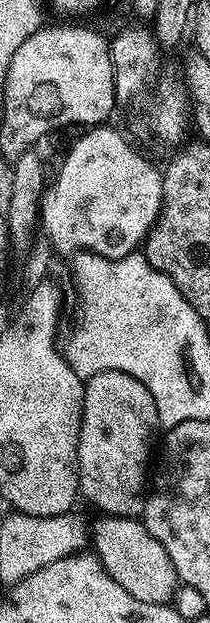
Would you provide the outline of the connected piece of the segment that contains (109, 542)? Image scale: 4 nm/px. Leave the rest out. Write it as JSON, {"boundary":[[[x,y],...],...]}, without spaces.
{"boundary":[[[100,517],[95,531],[89,534],[89,542],[95,545],[94,557],[108,574],[133,600],[162,606],[170,603],[176,594],[175,569],[169,560],[169,552],[147,530],[138,517]]]}

